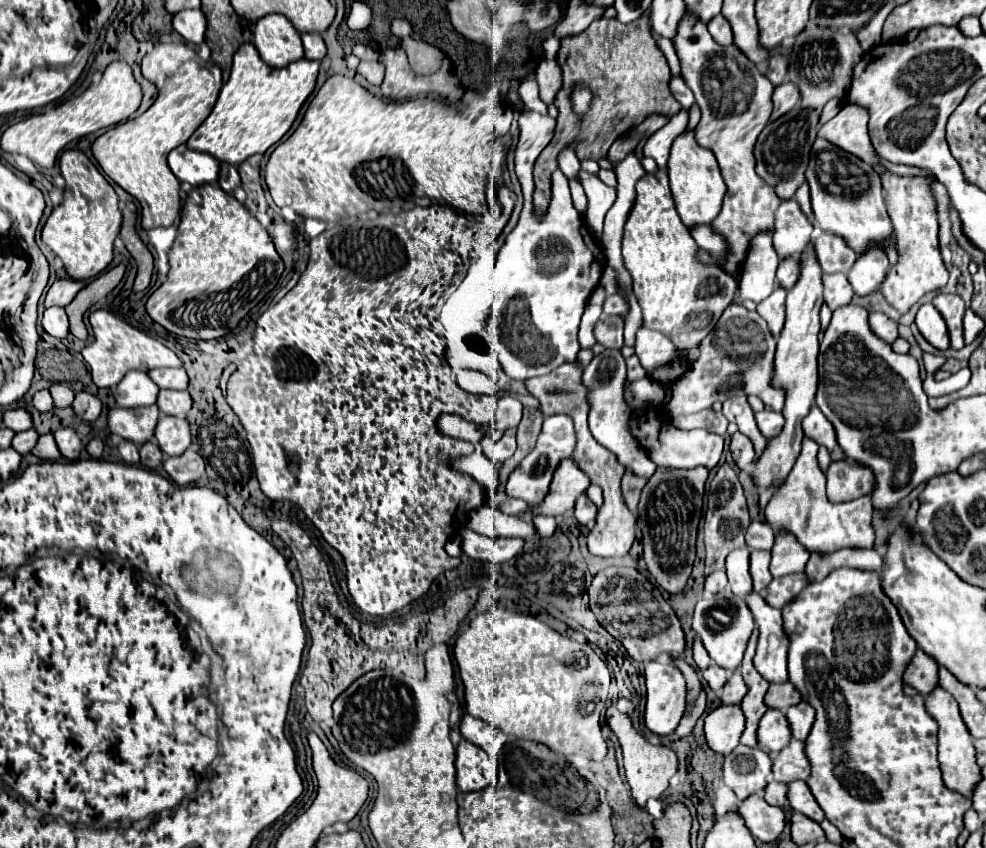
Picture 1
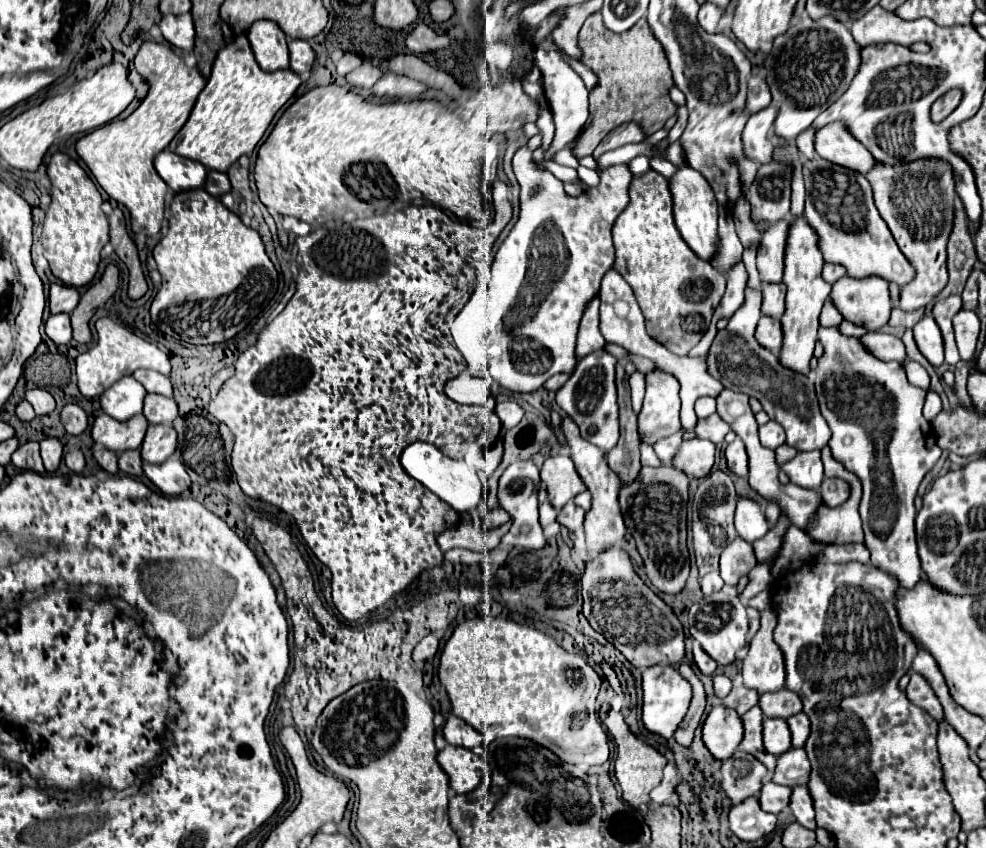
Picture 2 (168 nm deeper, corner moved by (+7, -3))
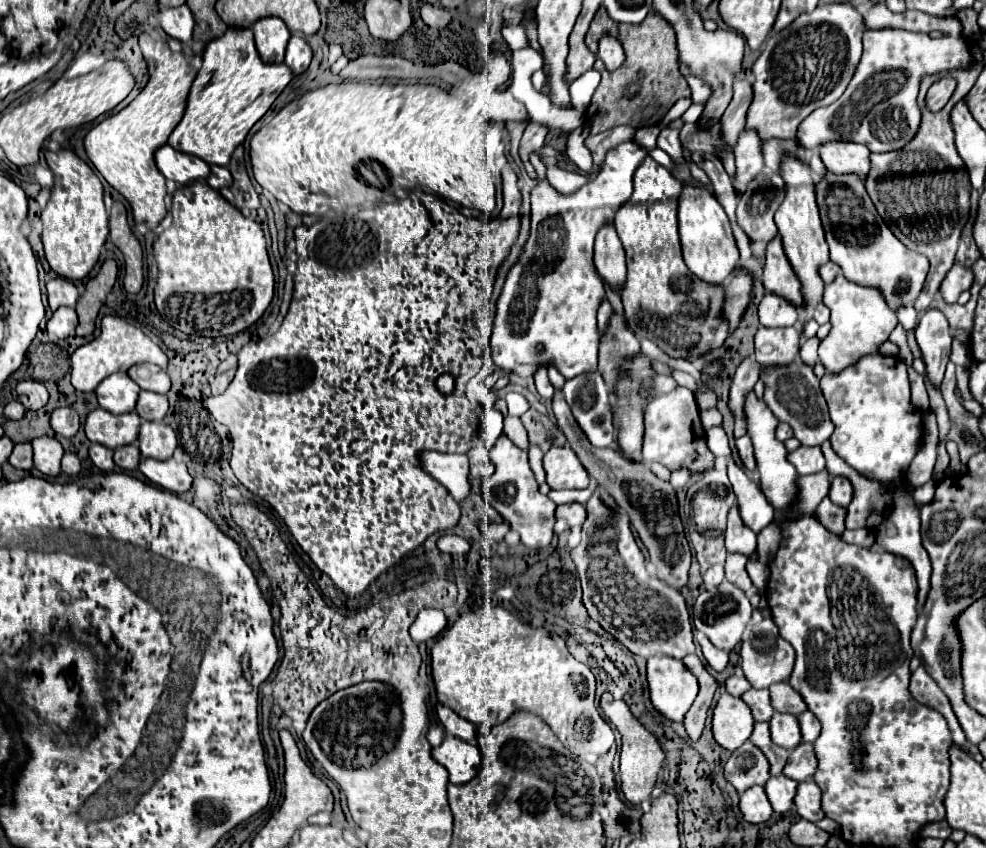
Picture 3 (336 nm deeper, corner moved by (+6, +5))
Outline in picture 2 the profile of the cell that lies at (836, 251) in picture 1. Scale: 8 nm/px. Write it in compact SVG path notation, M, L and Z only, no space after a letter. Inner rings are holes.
M824 262L822 278L824 278L828 284L834 284L842 274L846 274L846 268L844 268L842 264L830 264L830 262Z

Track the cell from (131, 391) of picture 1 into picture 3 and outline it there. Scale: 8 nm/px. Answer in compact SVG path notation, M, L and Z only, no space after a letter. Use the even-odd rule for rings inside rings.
M115 372L99 384L95 394L103 410L109 410L111 414L125 414L135 408L139 390L141 388L127 376L127 372Z

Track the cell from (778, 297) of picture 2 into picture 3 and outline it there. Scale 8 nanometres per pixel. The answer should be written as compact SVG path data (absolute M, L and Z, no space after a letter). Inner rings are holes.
M765 294L759 304L759 322L765 328L787 328L799 322L799 310L779 296Z

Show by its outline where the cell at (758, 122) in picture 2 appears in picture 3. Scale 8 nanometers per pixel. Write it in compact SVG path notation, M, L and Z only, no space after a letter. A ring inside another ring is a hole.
M741 132L733 154L737 166L733 188L735 192L745 192L747 184L763 170L763 150L759 148L759 136L755 136L755 132Z

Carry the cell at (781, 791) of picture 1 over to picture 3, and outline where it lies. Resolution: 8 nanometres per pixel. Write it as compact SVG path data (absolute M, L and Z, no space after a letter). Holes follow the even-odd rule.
M787 776L769 778L765 784L765 792L767 792L769 802L777 814L783 814L783 812L793 808L795 790L797 790L797 782L787 778Z

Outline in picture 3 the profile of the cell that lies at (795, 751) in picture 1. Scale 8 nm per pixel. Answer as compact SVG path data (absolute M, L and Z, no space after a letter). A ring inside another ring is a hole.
M803 742L795 750L791 750L783 774L787 774L789 778L793 778L797 782L805 782L805 780L813 778L815 770L817 770L817 758L815 758L813 744Z

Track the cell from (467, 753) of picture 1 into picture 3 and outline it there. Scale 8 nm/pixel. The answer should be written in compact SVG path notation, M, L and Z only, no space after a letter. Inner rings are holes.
M445 736L443 742L431 750L431 756L449 772L451 784L471 780L481 768L481 752L477 746Z

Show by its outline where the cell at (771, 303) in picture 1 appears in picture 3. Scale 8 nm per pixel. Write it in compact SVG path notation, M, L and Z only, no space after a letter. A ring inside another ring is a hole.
M759 328L755 334L755 360L765 366L787 366L799 354L801 332L795 328Z

